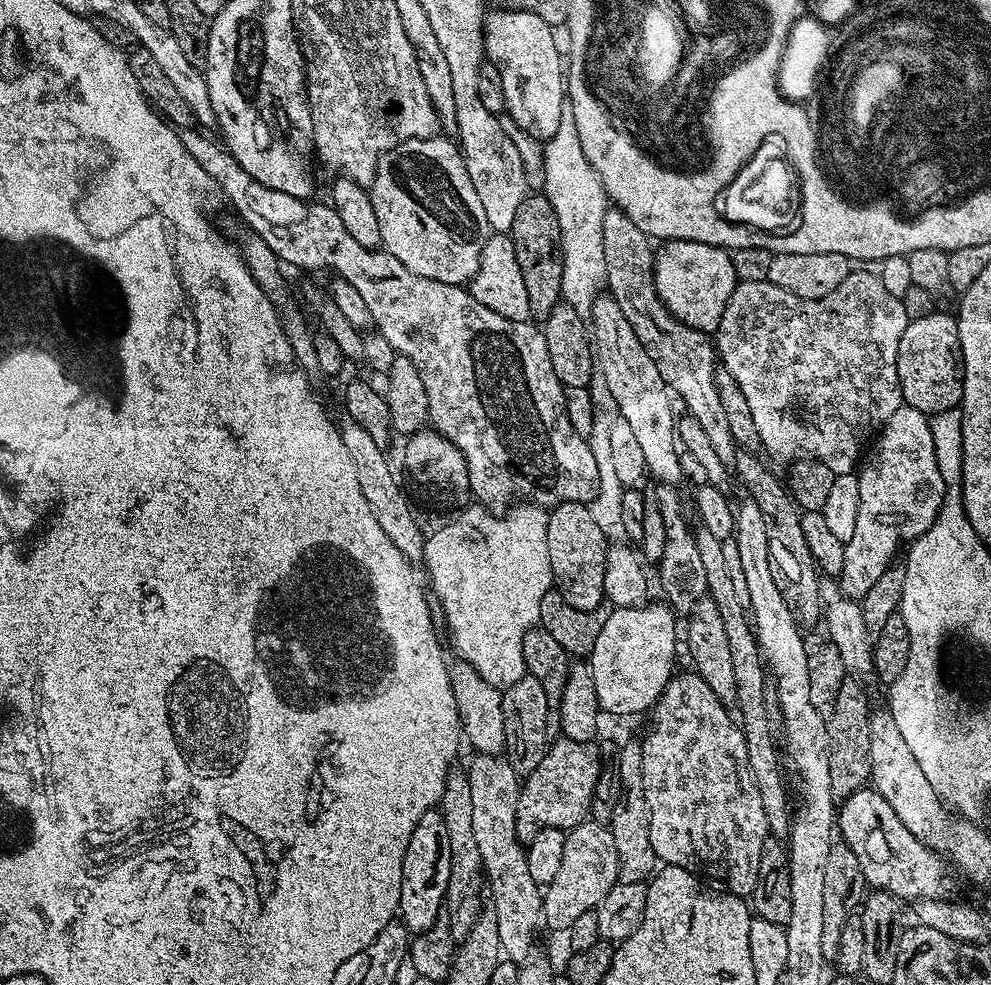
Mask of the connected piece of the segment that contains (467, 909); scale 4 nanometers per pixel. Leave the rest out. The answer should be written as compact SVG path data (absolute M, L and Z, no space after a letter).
M449 771L438 810L444 816L446 831L450 833L450 882L446 897L446 912L452 918L452 933L459 942L472 929L480 917L480 891L485 891L486 878L484 863L478 854L478 842L474 842L474 822L472 821L472 799L467 771Z

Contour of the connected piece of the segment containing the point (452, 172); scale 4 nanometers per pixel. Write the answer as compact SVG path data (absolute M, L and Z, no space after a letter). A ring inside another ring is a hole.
M437 134L425 140L407 140L382 153L376 163L370 195L374 202L374 214L378 217L378 227L382 229L380 243L383 251L398 258L406 270L422 278L461 286L472 281L490 229L486 222L486 210L482 210L478 190L474 190L474 182L470 182L470 174L466 174L466 162L455 139Z

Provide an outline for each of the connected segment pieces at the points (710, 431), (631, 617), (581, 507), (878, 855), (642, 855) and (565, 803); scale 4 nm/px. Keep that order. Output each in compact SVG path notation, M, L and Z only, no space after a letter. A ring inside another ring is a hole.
M609 207L606 218L602 218L602 250L606 254L606 285L607 295L612 296L618 306L622 309L622 314L630 321L630 326L634 329L634 334L638 334L638 342L642 342L642 350L654 358L662 378L668 384L669 389L685 404L687 415L698 418L702 425L702 430L706 430L706 435L710 438L710 443L714 445L714 451L718 453L718 458L723 464L732 466L736 463L738 447L734 440L734 435L730 432L729 423L726 422L726 415L723 414L722 401L719 397L716 376L718 373L718 353L714 347L714 340L709 333L702 330L694 330L686 326L658 298L658 290L654 286L654 262L656 254L654 251L653 237L647 236L626 214L619 208Z
M645 602L639 604L636 608L617 608L613 607L609 611L606 622L602 625L602 631L598 633L598 638L594 642L592 651L587 657L586 663L589 670L592 672L594 678L594 692L598 694L598 702L600 703L601 713L607 714L608 712L612 716L636 716L639 712L647 713L653 706L656 705L656 699L666 690L666 686L672 680L674 675L674 669L676 664L676 623L678 623L678 617L671 608L665 606L663 603L652 604L653 602Z
M562 502L547 513L544 525L555 591L560 592L574 610L594 610L605 603L604 579L610 540L604 537L595 514L588 507L584 502Z
M871 786L851 792L839 805L838 832L844 835L841 836L843 843L854 850L869 889L889 892L905 902L915 902L948 900L956 888L957 877L950 871L944 857L918 842L918 838L898 822L898 814L894 814L890 802L886 802L886 798Z
M634 738L629 744L620 744L623 755L623 775L620 778L620 801L614 806L610 827L614 834L614 846L618 846L620 880L623 882L647 881L657 871L658 861L654 846L650 846L650 818L646 806L646 790L642 786L642 750L640 740Z
M561 735L551 741L548 752L538 766L523 777L518 798L516 829L521 844L528 845L543 828L578 826L589 819L594 798L594 786L598 782L596 755L601 749L592 740L571 740Z

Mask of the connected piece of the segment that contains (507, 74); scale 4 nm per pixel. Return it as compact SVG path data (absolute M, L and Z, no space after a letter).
M515 10L495 11L489 11L484 18L484 54L487 63L498 66L502 90L506 93L506 116L524 131L525 137L546 142L551 136L558 134L558 126L566 110L566 64L562 59L562 48L556 45L556 36L552 33L553 25L543 21L540 15Z

